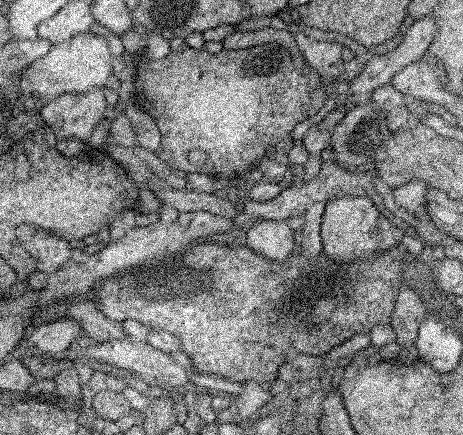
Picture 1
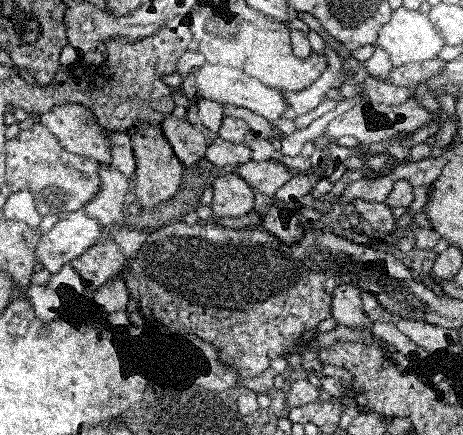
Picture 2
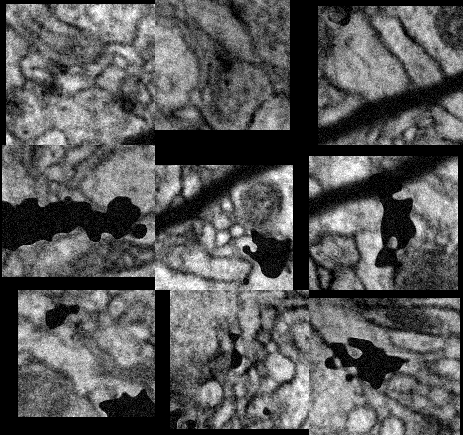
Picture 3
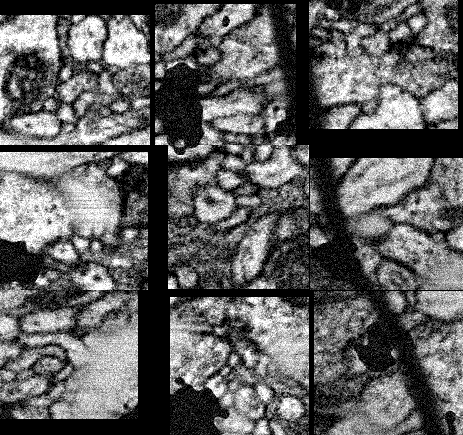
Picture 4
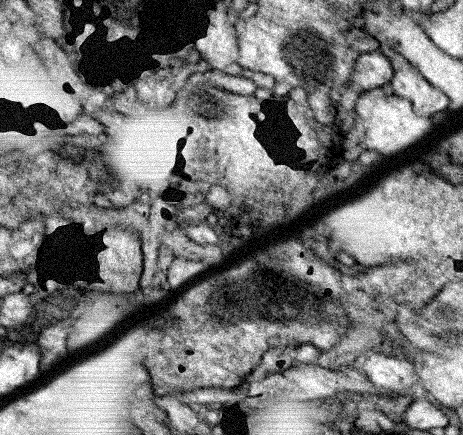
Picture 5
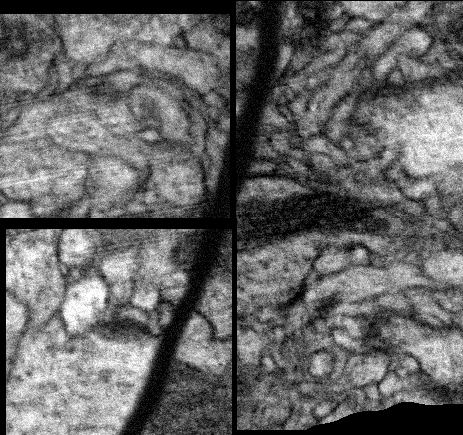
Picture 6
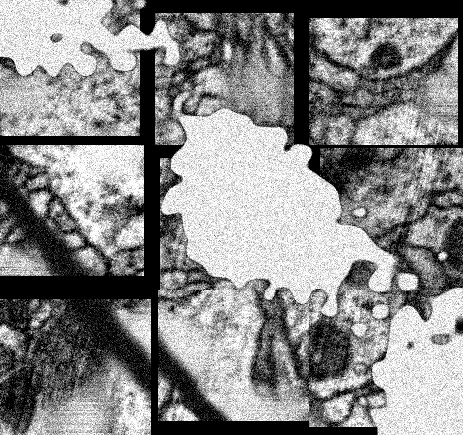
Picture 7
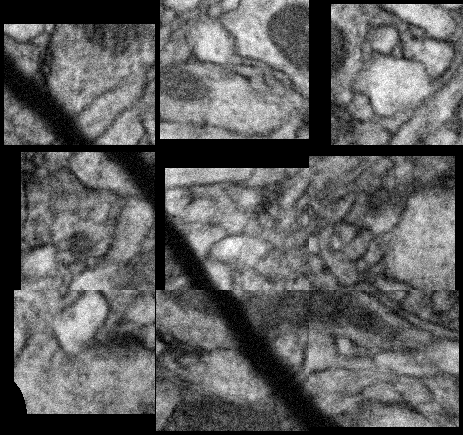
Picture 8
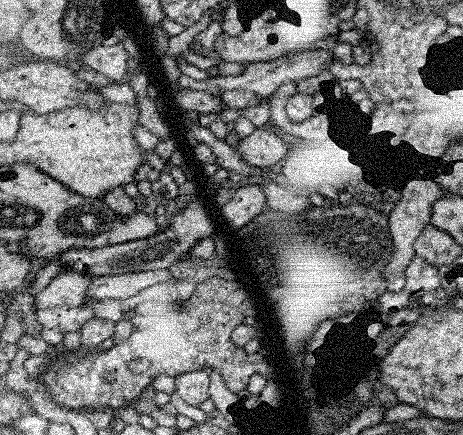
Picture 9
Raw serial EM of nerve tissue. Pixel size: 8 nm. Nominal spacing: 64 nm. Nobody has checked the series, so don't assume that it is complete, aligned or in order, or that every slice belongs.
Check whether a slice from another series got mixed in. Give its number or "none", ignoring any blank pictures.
7

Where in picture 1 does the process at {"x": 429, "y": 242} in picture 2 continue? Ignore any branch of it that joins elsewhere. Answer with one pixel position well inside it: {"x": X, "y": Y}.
{"x": 51, "y": 252}

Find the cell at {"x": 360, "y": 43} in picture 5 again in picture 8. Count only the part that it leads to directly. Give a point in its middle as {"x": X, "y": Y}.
{"x": 382, "y": 19}

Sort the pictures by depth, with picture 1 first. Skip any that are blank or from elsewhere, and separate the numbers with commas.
1, 5, 6, 8, 2, 9, 4, 3

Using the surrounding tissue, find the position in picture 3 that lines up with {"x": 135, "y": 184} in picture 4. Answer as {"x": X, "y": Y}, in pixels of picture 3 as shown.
{"x": 17, "y": 153}

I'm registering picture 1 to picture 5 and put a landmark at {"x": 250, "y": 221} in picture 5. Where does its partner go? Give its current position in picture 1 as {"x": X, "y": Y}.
{"x": 220, "y": 170}

